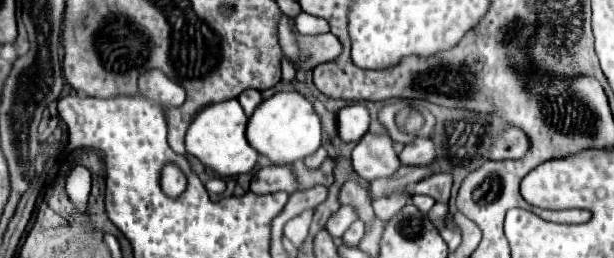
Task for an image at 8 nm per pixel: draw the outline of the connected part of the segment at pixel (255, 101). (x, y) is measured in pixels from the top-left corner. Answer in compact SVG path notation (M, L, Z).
M247 89L247 91L243 91L237 99L239 99L239 103L241 103L241 107L243 107L243 111L245 111L247 117L251 117L253 111L255 111L255 107L263 101L261 93L255 91L255 89Z

